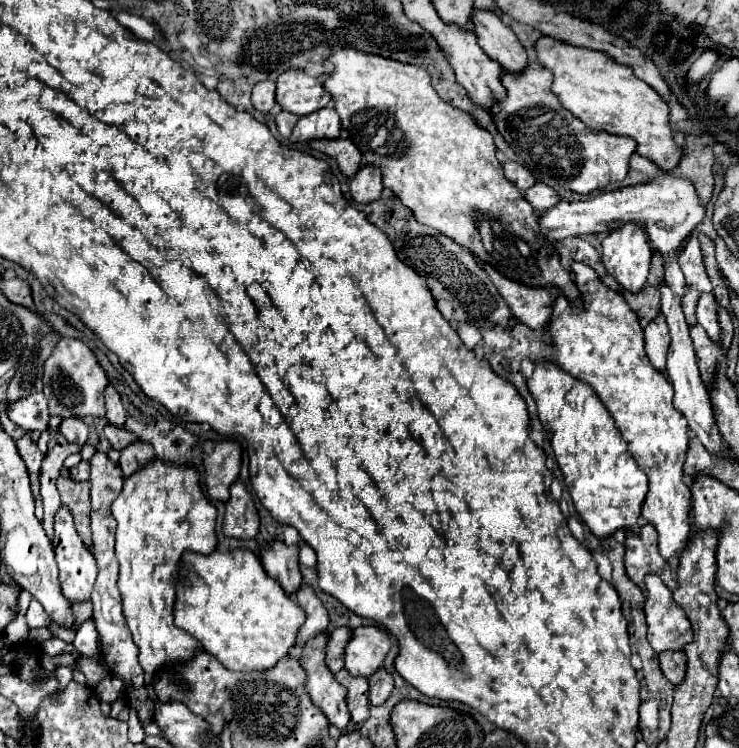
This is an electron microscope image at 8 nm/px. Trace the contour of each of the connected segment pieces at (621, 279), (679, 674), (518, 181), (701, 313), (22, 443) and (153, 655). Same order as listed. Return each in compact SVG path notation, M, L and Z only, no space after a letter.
M633 224L613 230L603 240L601 260L605 272L613 276L621 288L627 288L631 294L641 292L651 262L651 248L645 230Z
M661 652L659 654L659 662L661 662L661 670L665 670L665 676L679 686L685 680L685 672L687 672L687 658L683 652Z
M507 160L507 162L503 162L501 166L503 166L503 172L505 172L505 178L507 178L509 182L513 182L519 190L527 190L529 186L533 186L533 184L537 182L537 180L533 178L533 174L529 172L529 168L523 166L523 164L519 164L519 162Z
M701 294L699 302L697 302L697 320L705 328L709 338L713 338L717 342L717 334L721 330L717 326L717 304L715 304L713 294Z
M25 432L21 438L15 440L17 444L17 450L21 454L21 458L27 462L27 470L29 470L31 491L36 499L35 502L35 515L37 519L43 522L43 504L42 497L40 495L40 481L39 481L39 470L41 468L41 462L45 458L45 454L39 452L37 444L31 440L31 432Z
M153 458L125 478L111 512L119 524L115 554L121 566L117 586L123 598L123 616L139 648L139 664L143 666L145 682L151 684L157 668L187 660L201 648L193 636L173 624L175 590L171 586L171 576L185 550L201 554L211 554L215 550L217 510L205 498L195 466Z

